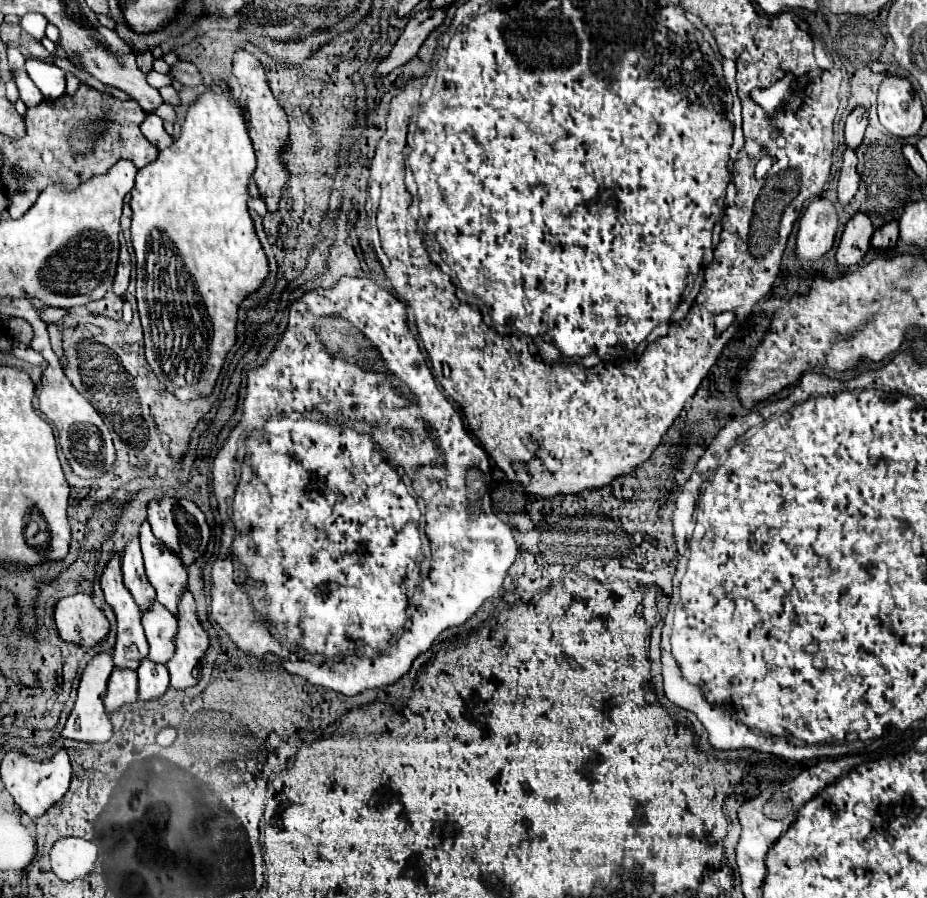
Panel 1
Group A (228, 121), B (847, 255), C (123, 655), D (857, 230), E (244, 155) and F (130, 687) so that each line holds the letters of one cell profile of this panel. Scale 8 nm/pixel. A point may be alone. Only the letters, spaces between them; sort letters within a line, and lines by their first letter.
A E
B D
C
F

